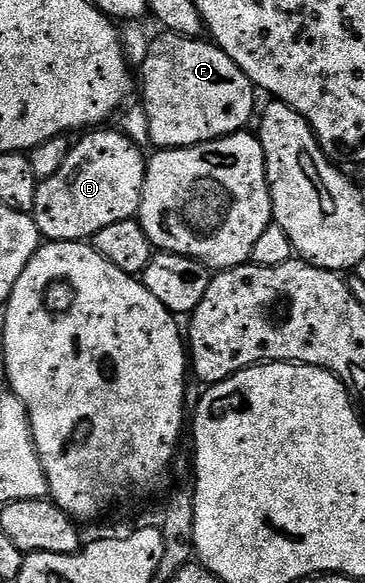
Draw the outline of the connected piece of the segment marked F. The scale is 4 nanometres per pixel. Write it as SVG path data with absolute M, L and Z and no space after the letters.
M168 31L160 35L162 37L154 36L150 40L147 55L139 63L142 85L140 104L147 115L150 142L157 149L185 149L189 145L202 145L205 141L242 132L248 126L245 124L255 117L252 79L219 46L208 40L180 37Z

